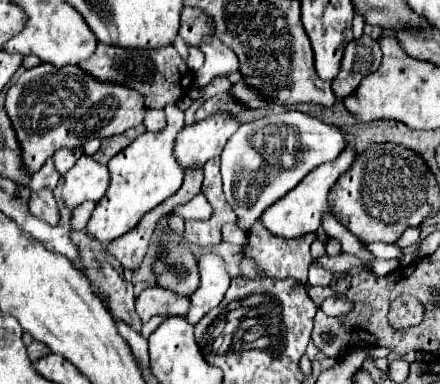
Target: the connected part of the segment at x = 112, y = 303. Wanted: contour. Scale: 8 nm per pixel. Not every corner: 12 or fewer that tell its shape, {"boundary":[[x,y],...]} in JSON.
{"boundary":[[71,231],[83,273],[117,323],[141,331],[133,283],[85,231]]}

